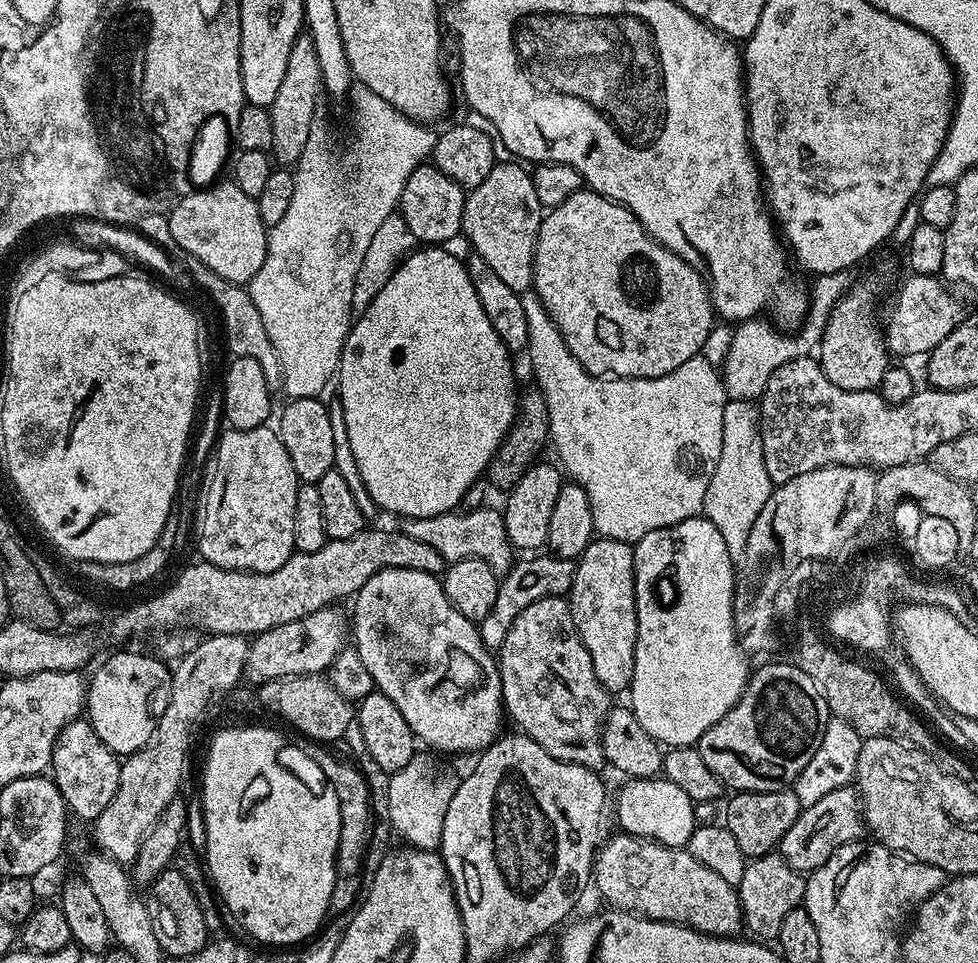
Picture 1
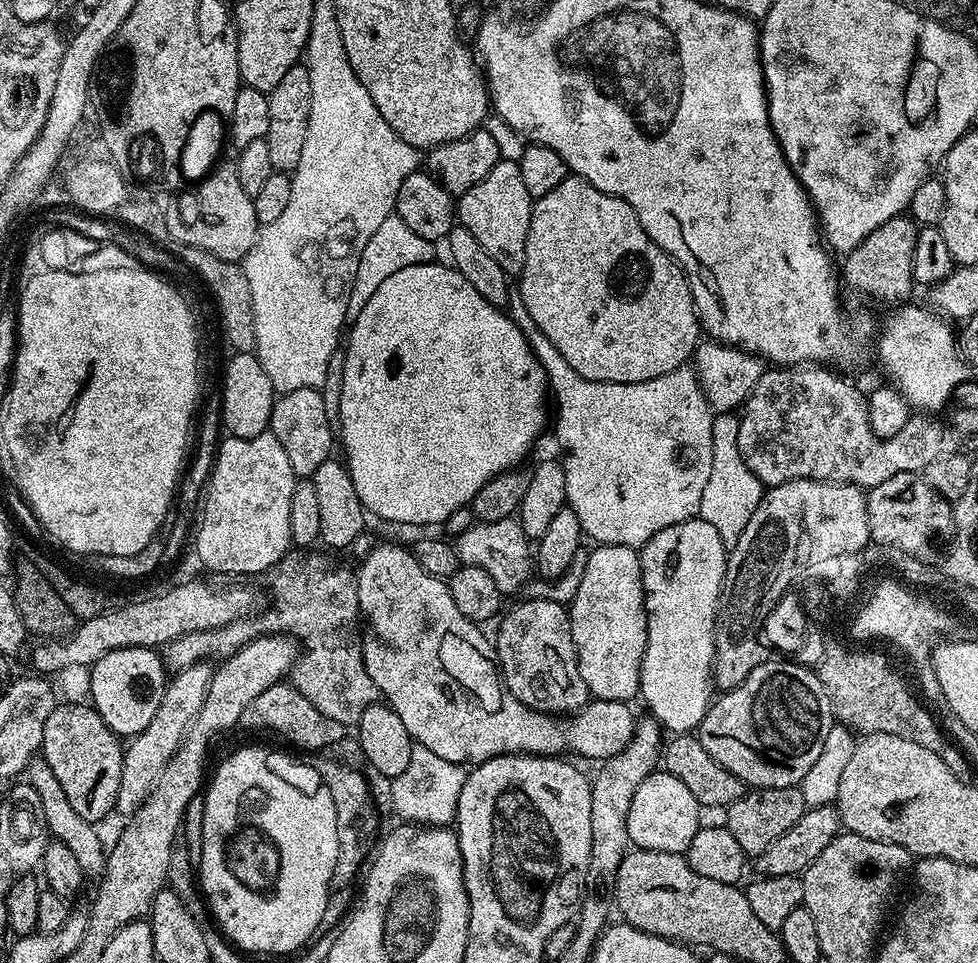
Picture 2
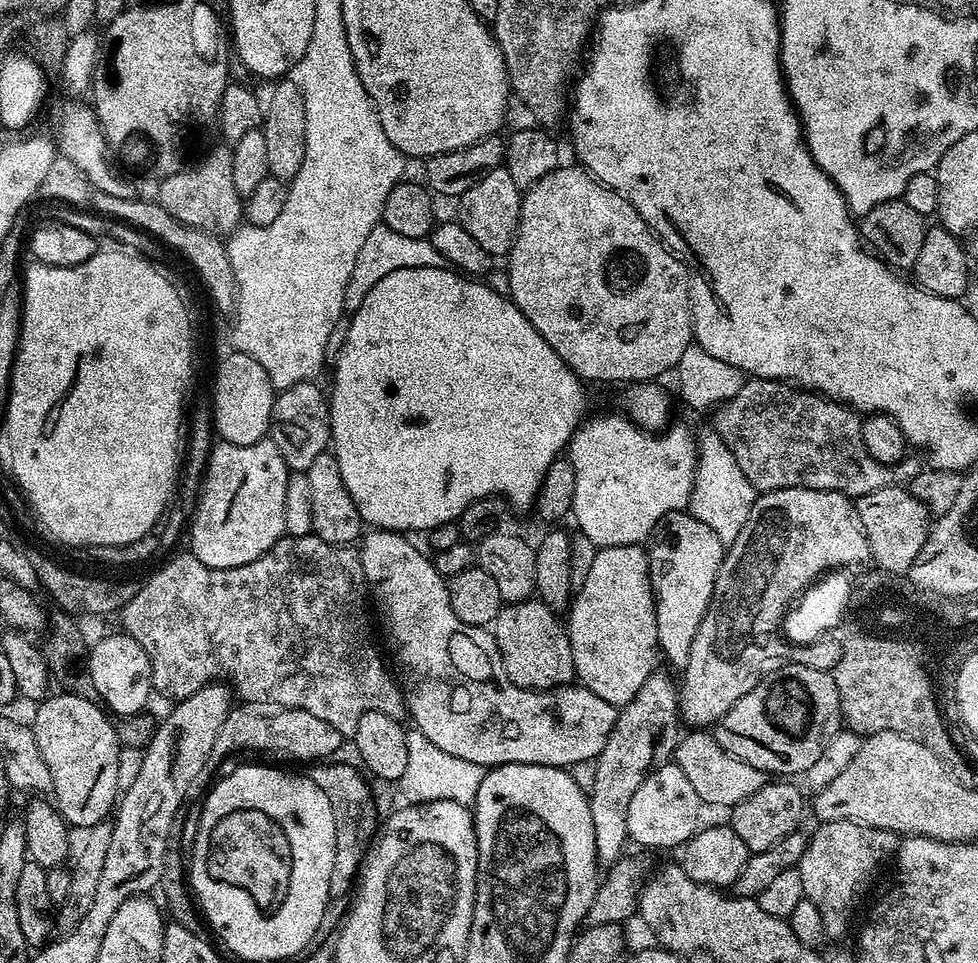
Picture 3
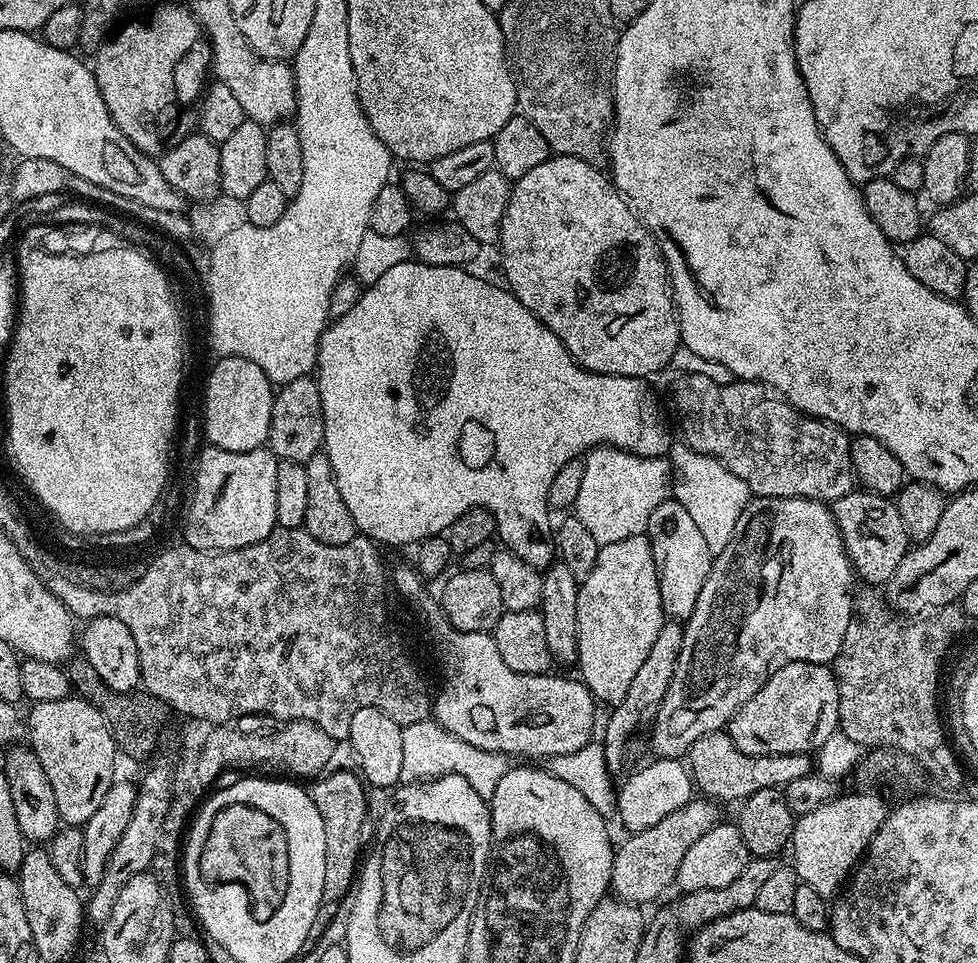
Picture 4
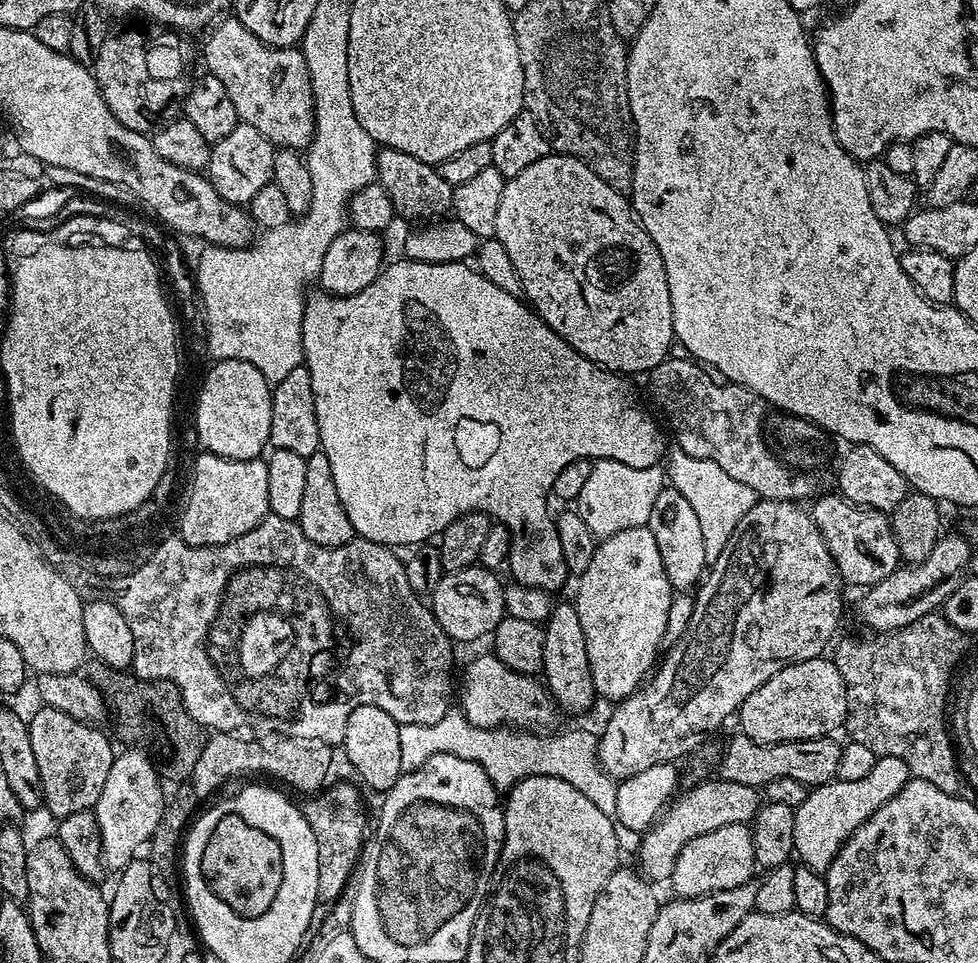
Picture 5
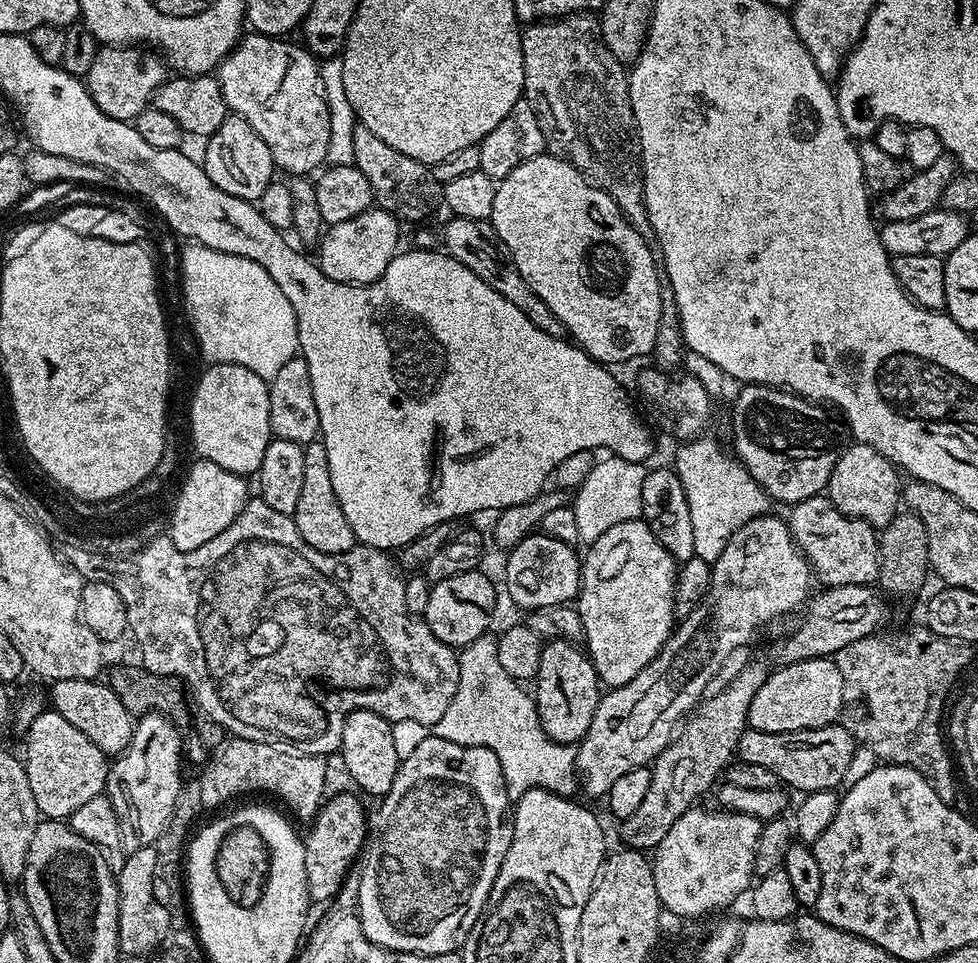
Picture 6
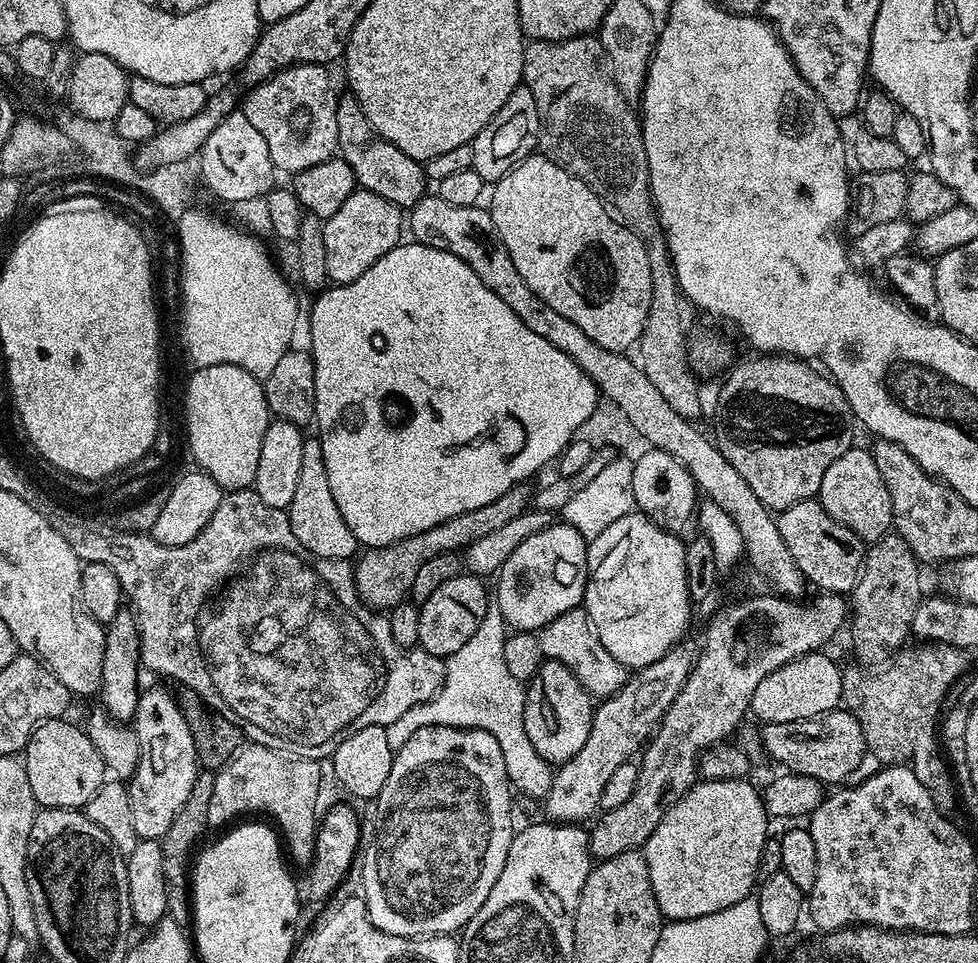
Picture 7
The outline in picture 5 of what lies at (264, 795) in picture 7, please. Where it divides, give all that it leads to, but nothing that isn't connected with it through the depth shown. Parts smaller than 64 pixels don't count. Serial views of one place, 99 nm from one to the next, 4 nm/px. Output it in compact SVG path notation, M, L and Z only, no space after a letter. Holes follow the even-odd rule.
M213 731L201 743L198 754L198 762L190 769L190 787L194 790L197 801L204 802L207 796L212 796L227 780L232 780L235 776L248 776L251 772L261 772L264 776L273 776L281 785L289 784L296 792L308 792L315 794L329 783L328 771L332 768L333 745L323 744L321 740L293 740L291 738L276 738L273 744L267 744L264 740L247 740L247 735L236 732Z

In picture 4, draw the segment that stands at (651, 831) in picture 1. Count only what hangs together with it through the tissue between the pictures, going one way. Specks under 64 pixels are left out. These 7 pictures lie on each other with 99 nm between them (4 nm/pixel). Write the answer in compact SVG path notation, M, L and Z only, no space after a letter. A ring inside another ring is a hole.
M652 758L645 768L640 768L616 793L616 813L629 833L641 832L650 826L658 826L662 818L682 810L694 798L691 775L683 763L676 758Z

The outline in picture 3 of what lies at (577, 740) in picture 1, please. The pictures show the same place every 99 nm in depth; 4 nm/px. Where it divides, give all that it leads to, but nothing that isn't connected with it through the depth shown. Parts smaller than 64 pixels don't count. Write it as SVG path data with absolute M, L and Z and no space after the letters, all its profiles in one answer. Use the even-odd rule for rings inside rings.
M529 598L505 603L492 621L490 631L496 640L496 649L500 651L500 661L514 686L541 692L547 688L561 688L576 680L567 627L555 619L559 620L540 599Z

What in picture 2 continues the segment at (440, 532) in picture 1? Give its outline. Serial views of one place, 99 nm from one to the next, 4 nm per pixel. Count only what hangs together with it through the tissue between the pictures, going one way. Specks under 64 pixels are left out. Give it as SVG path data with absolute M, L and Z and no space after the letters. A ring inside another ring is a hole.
M507 516L498 522L475 522L462 535L455 537L454 545L461 563L486 570L502 596L518 591L532 574L530 537L522 530L519 519Z

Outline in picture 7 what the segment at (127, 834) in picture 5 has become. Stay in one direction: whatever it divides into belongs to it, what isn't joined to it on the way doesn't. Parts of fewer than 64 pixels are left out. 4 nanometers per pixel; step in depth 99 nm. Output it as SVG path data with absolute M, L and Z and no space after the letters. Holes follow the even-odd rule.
M145 687L140 693L138 710L134 721L134 731L140 747L140 760L131 780L127 781L130 794L130 814L134 817L134 830L141 840L160 840L166 830L170 830L170 822L182 810L186 798L190 798L190 790L194 790L194 782L198 775L198 761L194 750L194 738L190 734L190 726L182 714L177 697L172 696L164 688Z

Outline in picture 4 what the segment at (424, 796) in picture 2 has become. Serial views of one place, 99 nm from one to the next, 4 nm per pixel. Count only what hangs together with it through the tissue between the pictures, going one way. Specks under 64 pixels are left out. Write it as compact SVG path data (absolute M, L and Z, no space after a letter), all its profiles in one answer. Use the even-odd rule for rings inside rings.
M435 719L419 720L402 727L402 774L401 781L415 784L425 780L434 780L437 776L458 774L464 776L483 800L491 801L494 790L498 790L498 782L508 773L509 757L499 752L478 750L466 742L462 742L454 734L450 734L436 723Z

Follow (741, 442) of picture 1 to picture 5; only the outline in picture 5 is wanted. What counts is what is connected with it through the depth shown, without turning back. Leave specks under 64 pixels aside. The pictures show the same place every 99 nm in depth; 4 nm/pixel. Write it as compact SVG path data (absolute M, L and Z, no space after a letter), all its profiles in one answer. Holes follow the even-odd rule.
M673 447L666 456L666 480L671 488L678 490L686 502L690 502L690 510L698 518L702 529L702 543L706 550L706 562L709 566L726 550L726 542L730 542L730 534L734 534L734 526L742 522L742 518L754 506L758 499L750 486L742 486L735 478L730 478L718 462L710 462L702 458L694 458L681 448Z

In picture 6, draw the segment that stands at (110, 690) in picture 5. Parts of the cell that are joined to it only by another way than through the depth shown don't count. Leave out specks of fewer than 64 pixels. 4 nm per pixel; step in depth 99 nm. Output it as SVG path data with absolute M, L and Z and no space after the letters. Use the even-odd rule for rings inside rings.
M136 662L133 664L116 664L111 668L112 665L107 669L106 682L114 690L114 694L118 694L122 706L126 706L126 710L136 718L143 718L148 712L159 712L161 716L167 716L172 721L172 725L180 731L187 759L189 756L197 766L203 765L206 760L204 748L209 747L208 749L211 749L221 743L222 729L220 725L211 722L204 722L204 725L197 732L192 729L192 712L188 709L189 697L186 695L184 681L177 676L154 674Z

